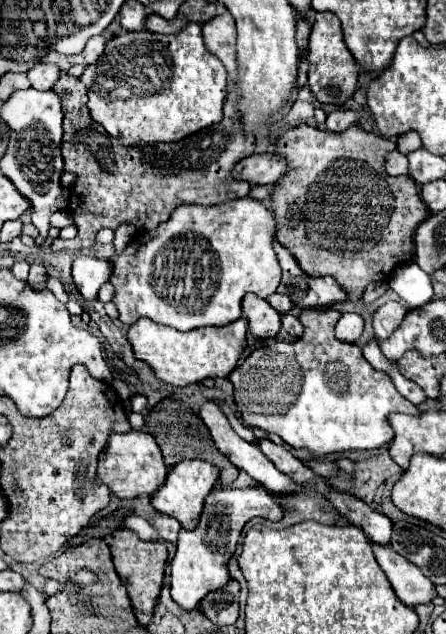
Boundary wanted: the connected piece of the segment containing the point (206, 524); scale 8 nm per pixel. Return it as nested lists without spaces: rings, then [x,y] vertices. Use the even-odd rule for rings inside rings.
[[[247,487],[247,489],[213,489],[207,499],[205,499],[205,507],[203,507],[203,513],[201,513],[201,519],[197,523],[197,527],[193,531],[187,531],[187,529],[181,529],[179,531],[179,537],[177,537],[177,553],[175,553],[175,559],[171,561],[171,597],[173,601],[183,607],[185,611],[191,611],[191,609],[197,609],[199,601],[215,591],[215,589],[221,589],[223,585],[227,585],[229,581],[229,571],[227,571],[227,561],[231,559],[231,555],[235,553],[235,547],[237,547],[237,539],[239,539],[239,533],[243,531],[245,523],[253,517],[265,517],[269,521],[279,521],[281,517],[285,515],[285,507],[283,507],[283,497],[273,497],[271,491],[263,489],[263,487]]]

